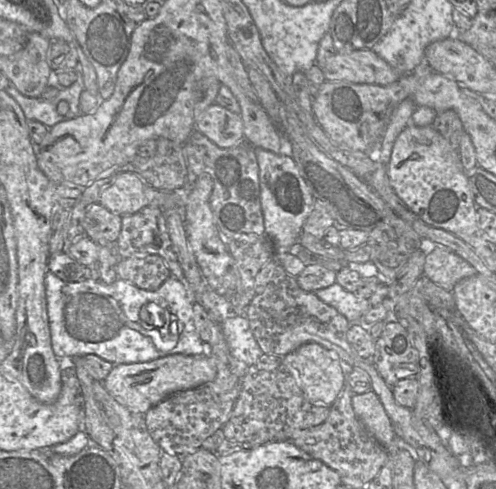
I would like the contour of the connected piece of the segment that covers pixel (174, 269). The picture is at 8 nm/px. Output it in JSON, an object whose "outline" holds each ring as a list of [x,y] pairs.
{"outline":[[[147,206],[140,211],[122,216],[122,226],[116,241],[119,259],[134,255],[159,255],[172,276],[183,279],[184,273],[173,251],[164,217],[158,206]]]}

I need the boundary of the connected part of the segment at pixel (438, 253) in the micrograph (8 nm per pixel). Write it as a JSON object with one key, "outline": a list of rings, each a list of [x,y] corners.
{"outline":[[[436,246],[426,255],[423,272],[432,282],[450,292],[460,280],[478,274],[466,260],[444,246]]]}

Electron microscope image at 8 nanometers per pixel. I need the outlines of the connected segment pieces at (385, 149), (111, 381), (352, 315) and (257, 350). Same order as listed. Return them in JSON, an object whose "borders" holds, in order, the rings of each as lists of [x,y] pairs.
{"borders":[[[[406,98],[397,105],[391,114],[384,137],[380,144],[380,149],[372,148],[368,152],[368,155],[373,161],[378,161],[387,165],[391,157],[394,142],[400,132],[411,124],[411,116],[416,107],[416,104],[411,98]]],[[[168,355],[149,362],[114,365],[103,380],[106,391],[132,412],[145,414],[168,397],[213,382],[217,375],[215,360],[210,356]]],[[[338,283],[316,290],[315,295],[324,303],[335,308],[349,322],[359,320],[369,308],[369,299],[358,297],[355,293],[345,290]]],[[[245,316],[227,317],[221,324],[221,330],[231,355],[248,367],[264,355]]]]}

